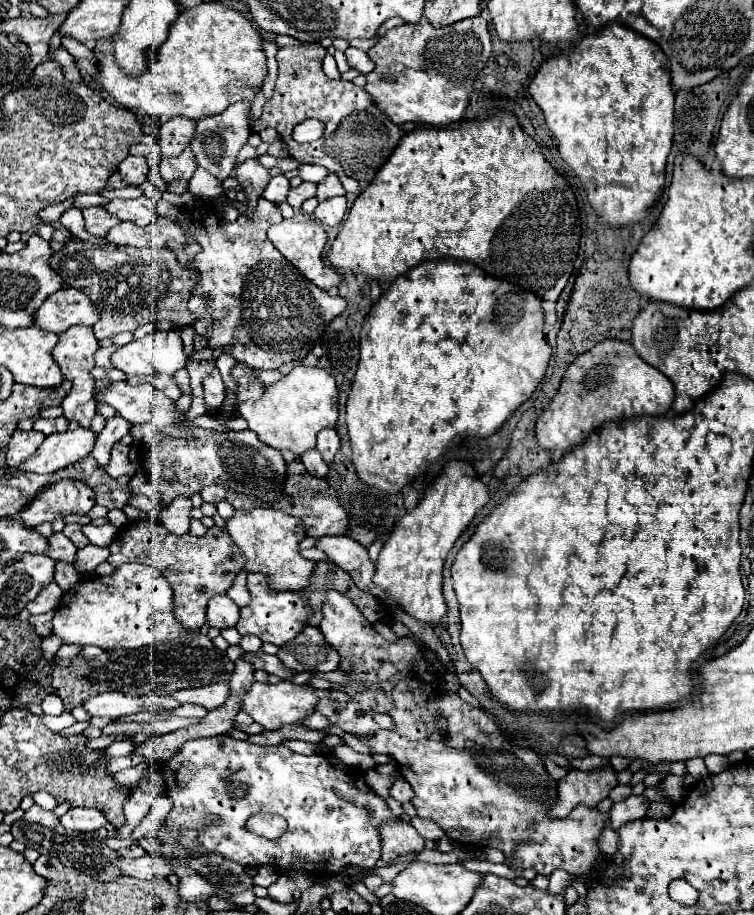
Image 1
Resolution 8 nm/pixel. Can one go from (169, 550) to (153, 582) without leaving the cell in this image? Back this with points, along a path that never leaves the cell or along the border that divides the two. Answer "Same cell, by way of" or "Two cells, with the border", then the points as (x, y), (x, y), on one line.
Two cells, with the border (117, 567), (127, 563), (142, 563), (153, 566), (160, 574), (163, 574), (164, 578), (170, 583), (173, 592), (173, 613), (175, 616)

